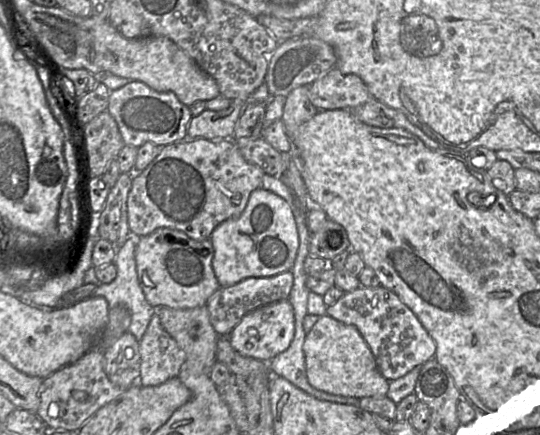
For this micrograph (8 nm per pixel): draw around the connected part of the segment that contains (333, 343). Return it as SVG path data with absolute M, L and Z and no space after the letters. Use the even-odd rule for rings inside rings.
M325 314L306 335L304 353L308 381L320 393L350 403L388 397L389 381L382 375L374 354L355 326Z

